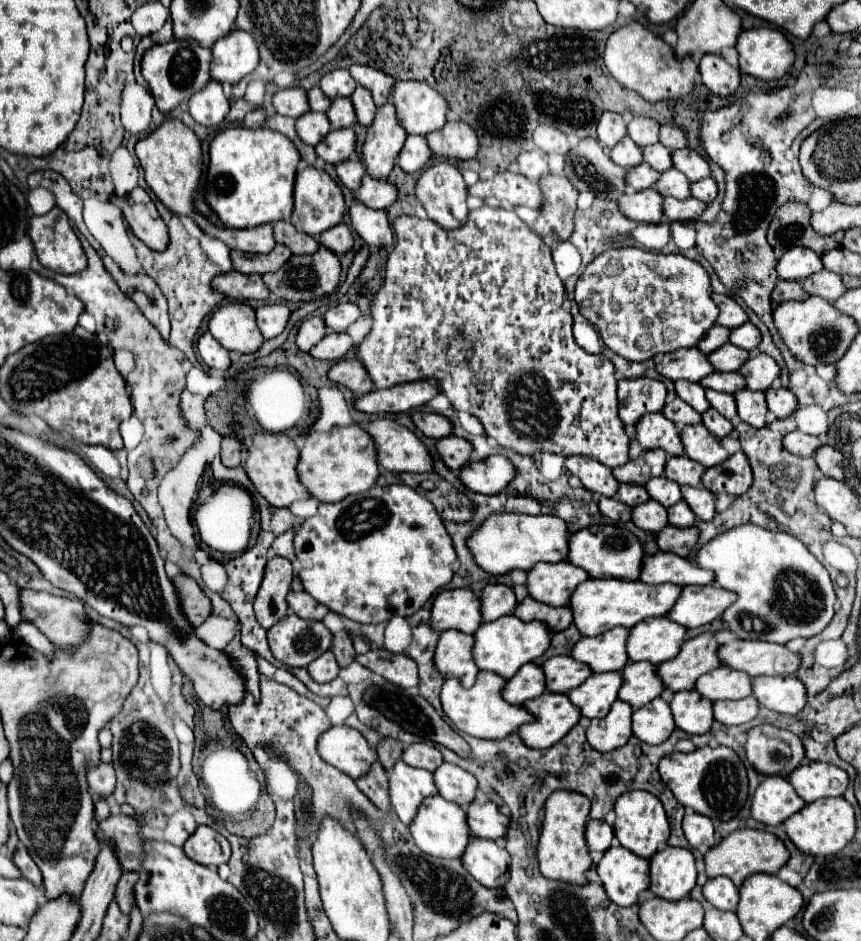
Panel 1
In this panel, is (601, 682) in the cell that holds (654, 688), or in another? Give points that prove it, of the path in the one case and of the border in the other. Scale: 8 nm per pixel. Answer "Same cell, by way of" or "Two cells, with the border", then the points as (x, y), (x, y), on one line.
Two cells, with the border (618, 700), (617, 695), (619, 689), (622, 687), (623, 684), (621, 673)

